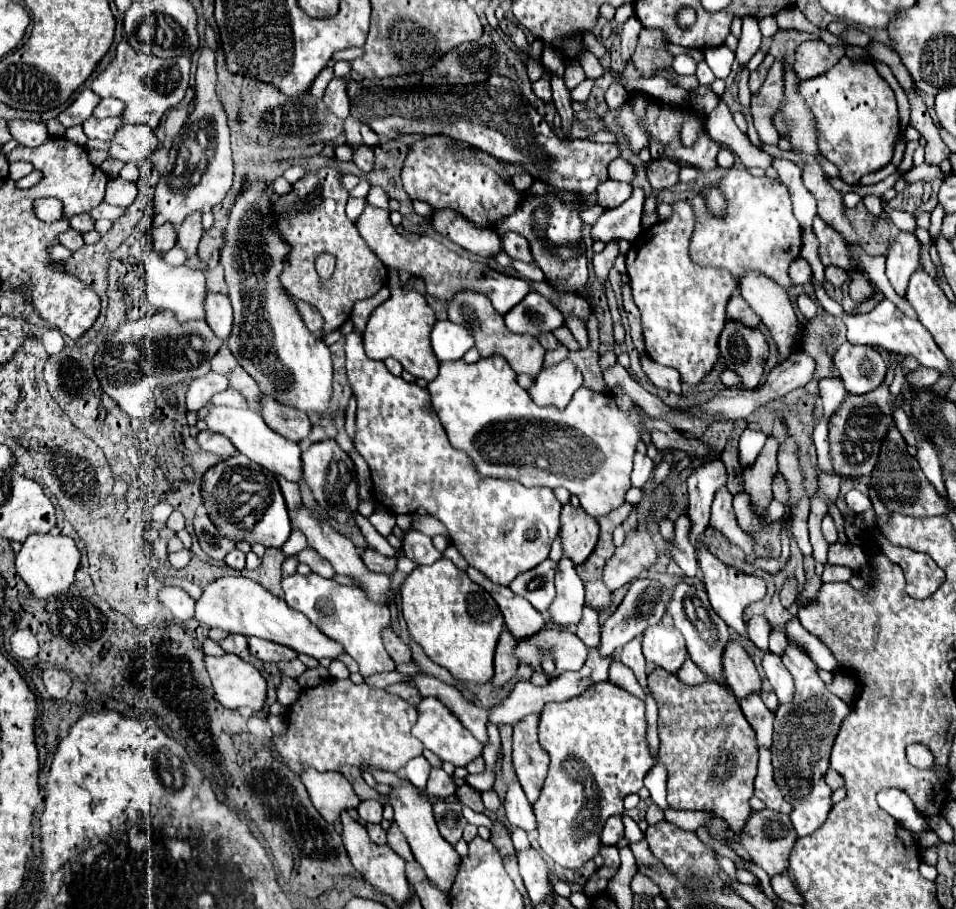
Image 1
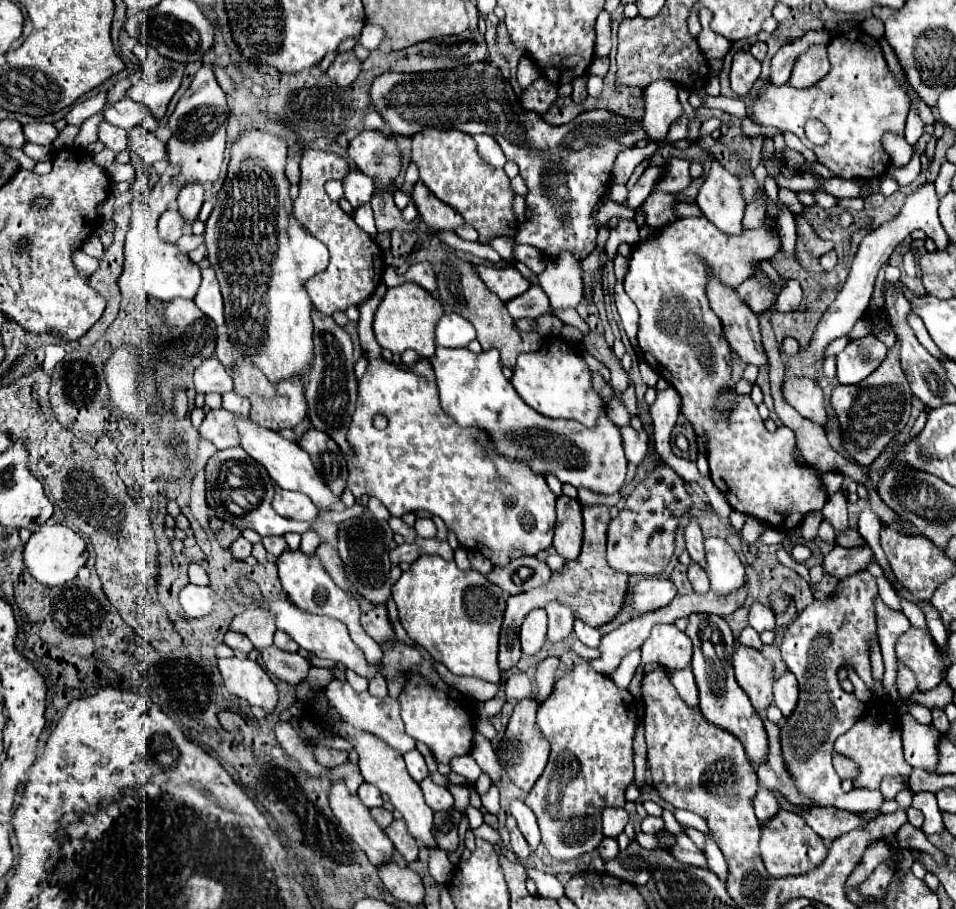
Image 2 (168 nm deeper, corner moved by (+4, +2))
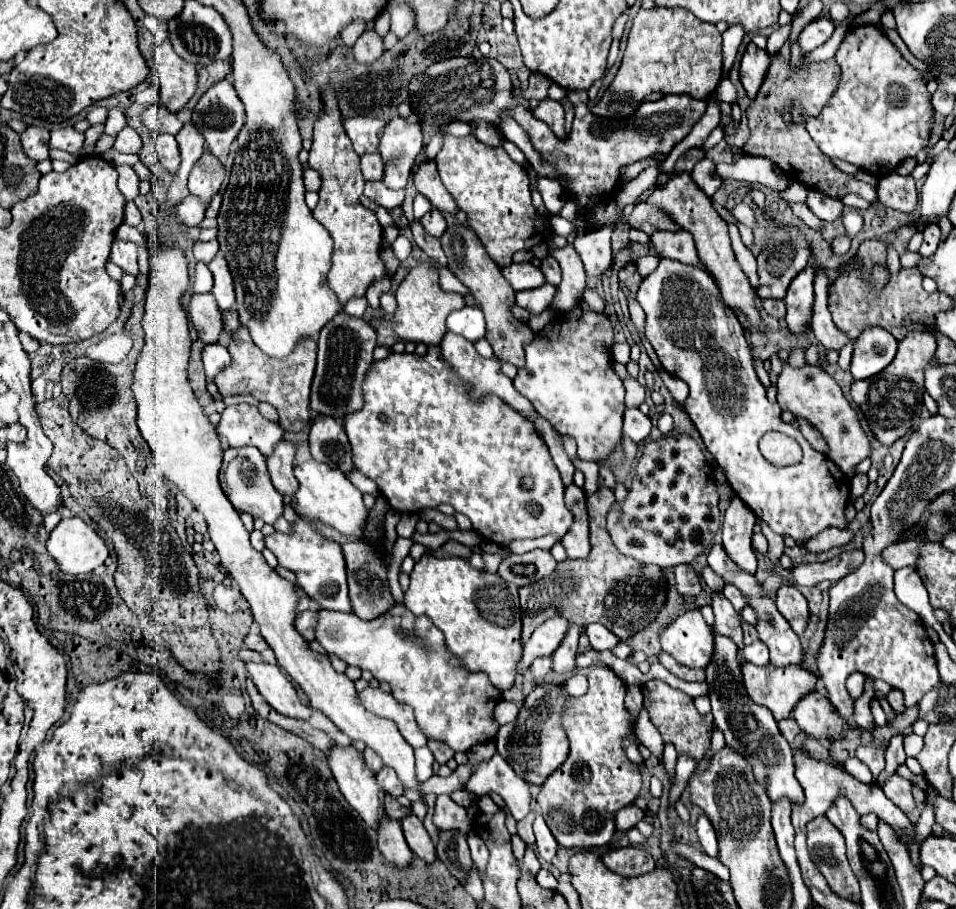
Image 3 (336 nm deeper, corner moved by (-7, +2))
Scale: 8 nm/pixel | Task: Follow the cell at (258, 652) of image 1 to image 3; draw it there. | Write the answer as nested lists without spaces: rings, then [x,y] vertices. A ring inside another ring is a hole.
[[[304,611],[304,613],[300,613],[298,619],[296,619],[296,625],[294,625],[296,631],[298,631],[306,641],[314,641],[314,621],[316,621],[314,613],[316,613],[316,611]]]

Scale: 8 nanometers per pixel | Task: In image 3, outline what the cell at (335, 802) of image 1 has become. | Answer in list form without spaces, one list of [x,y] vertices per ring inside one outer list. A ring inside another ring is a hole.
[[[368,747],[364,749],[364,761],[366,761],[366,767],[368,767],[372,773],[378,773],[378,771],[382,769],[382,761],[380,761],[380,757],[378,757],[374,751],[370,751]]]

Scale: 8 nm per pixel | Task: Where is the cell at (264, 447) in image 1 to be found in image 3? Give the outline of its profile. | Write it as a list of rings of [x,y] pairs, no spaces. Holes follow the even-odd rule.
[[[310,459],[310,461],[302,461],[294,467],[294,477],[300,483],[298,493],[294,495],[294,499],[298,501],[300,515],[322,521],[322,523],[334,527],[336,531],[340,531],[344,537],[362,539],[362,525],[368,517],[368,511],[362,503],[362,493],[350,483],[350,479],[342,471],[332,469],[326,463],[318,463],[318,461]]]

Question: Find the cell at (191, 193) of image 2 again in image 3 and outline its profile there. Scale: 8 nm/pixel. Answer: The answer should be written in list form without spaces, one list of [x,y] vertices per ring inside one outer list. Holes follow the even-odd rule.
[[[204,153],[202,161],[198,161],[198,165],[194,165],[190,173],[188,189],[192,195],[208,203],[218,193],[222,179],[224,179],[224,165],[216,157],[210,157],[210,153]]]

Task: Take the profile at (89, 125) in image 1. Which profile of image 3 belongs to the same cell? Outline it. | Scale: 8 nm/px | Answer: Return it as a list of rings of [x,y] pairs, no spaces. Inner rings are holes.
[[[124,127],[118,135],[116,135],[116,143],[114,149],[118,149],[120,153],[138,153],[142,147],[142,139],[140,135],[132,129],[132,127]]]

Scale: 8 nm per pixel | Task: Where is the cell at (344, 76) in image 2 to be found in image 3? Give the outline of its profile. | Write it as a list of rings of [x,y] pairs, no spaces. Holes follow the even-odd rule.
[[[366,31],[354,43],[352,53],[356,63],[374,63],[384,53],[382,39],[376,35],[376,31]]]

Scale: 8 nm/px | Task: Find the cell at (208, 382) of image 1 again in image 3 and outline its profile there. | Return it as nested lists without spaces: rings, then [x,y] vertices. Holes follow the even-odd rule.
[[[214,343],[214,345],[206,345],[202,351],[202,361],[204,361],[204,371],[208,381],[214,381],[214,377],[230,365],[230,353],[226,347]]]

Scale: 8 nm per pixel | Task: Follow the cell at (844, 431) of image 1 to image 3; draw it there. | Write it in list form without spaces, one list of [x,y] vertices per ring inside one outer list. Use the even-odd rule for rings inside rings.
[[[912,331],[898,343],[898,353],[896,353],[894,361],[882,373],[878,373],[878,377],[872,377],[872,381],[854,381],[852,383],[852,387],[850,387],[852,401],[860,407],[872,433],[884,447],[890,447],[896,439],[906,435],[918,421],[920,411],[924,407],[924,403],[922,403],[922,395],[924,395],[922,369],[934,353],[936,353],[934,335],[926,333],[926,331],[920,331],[920,333]]]

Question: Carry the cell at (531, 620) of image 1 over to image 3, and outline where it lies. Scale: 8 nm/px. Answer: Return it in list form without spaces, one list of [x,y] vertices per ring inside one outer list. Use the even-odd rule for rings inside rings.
[[[552,617],[544,621],[524,645],[524,655],[518,661],[518,675],[524,675],[536,657],[550,657],[554,649],[560,645],[566,629],[568,621],[564,617]]]

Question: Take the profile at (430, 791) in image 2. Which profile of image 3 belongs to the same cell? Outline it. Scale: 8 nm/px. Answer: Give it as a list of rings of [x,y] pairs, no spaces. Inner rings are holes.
[[[438,795],[436,797],[436,809],[434,809],[434,823],[438,829],[460,829],[464,833],[470,831],[470,823],[466,817],[466,809],[450,799],[450,795]]]

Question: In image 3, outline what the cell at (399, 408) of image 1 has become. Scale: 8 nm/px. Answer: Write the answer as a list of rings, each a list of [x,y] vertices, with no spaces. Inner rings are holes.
[[[428,347],[424,357],[416,353],[390,353],[390,357],[372,363],[364,381],[366,403],[358,413],[346,417],[354,467],[378,485],[394,511],[416,513],[418,509],[448,503],[466,515],[480,535],[504,547],[516,539],[542,535],[562,539],[572,525],[572,513],[564,505],[564,483],[546,443],[498,397],[490,397],[482,405],[470,405],[458,393],[458,385],[446,373],[442,353],[436,349]]]

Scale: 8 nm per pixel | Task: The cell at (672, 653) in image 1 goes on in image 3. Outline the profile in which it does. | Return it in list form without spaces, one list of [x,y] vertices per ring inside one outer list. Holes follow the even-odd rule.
[[[684,613],[660,635],[662,651],[692,669],[704,669],[710,663],[710,653],[714,651],[712,641],[712,627],[706,625],[700,613]]]

